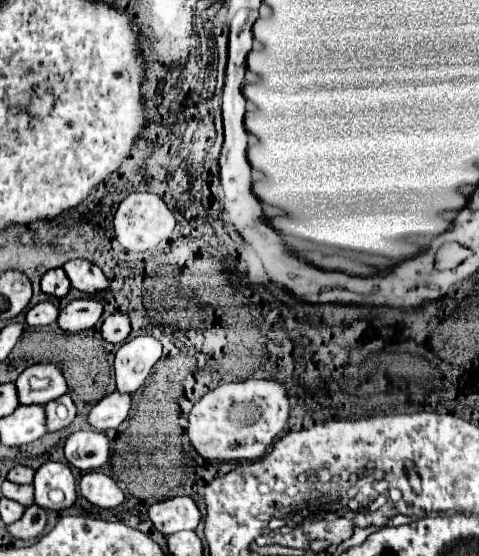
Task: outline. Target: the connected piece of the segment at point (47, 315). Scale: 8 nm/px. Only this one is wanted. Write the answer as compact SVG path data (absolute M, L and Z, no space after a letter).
M44 301L44 303L38 303L36 307L32 307L28 313L26 313L26 323L28 325L50 325L58 319L58 309L50 303L50 301Z

